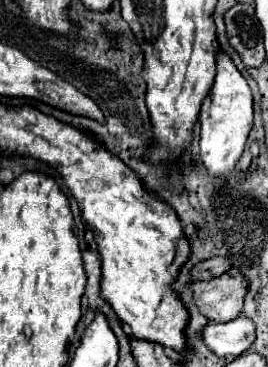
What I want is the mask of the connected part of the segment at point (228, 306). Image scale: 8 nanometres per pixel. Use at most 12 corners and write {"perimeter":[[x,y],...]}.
{"perimeter":[[228,273],[194,281],[200,311],[218,323],[240,315],[248,279]]}

